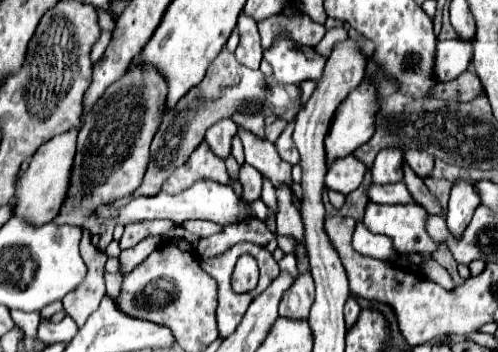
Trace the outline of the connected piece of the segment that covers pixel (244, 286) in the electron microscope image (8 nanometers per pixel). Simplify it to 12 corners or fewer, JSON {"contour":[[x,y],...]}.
{"contour":[[242,255],[232,273],[232,291],[256,287],[258,265]]}

